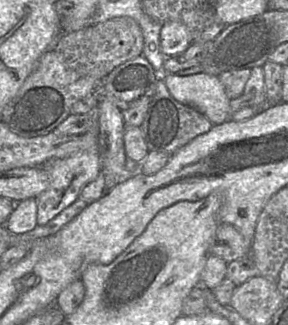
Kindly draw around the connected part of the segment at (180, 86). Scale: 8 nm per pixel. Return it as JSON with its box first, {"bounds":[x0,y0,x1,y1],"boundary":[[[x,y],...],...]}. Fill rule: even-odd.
{"bounds":[160,73,232,125],"boundary":[[[199,73],[178,76],[160,75],[175,100],[201,112],[213,125],[225,123],[232,118],[230,99],[217,76]]]}

